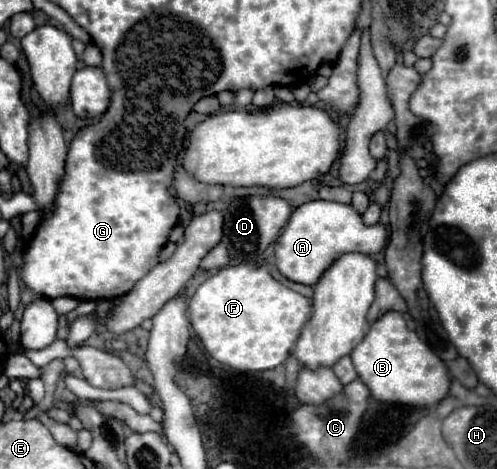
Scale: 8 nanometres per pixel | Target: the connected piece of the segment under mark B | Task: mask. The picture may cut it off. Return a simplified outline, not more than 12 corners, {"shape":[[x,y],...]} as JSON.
{"shape":[[402,313],[380,315],[350,359],[384,403],[434,407],[450,377]]}

